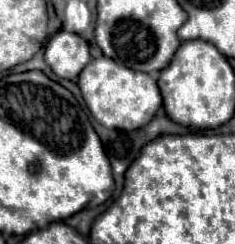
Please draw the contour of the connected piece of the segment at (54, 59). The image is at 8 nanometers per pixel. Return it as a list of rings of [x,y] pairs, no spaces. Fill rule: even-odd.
[[[60,30],[50,38],[44,52],[44,60],[58,78],[76,82],[74,78],[78,78],[82,68],[92,58],[90,58],[88,42],[84,38],[80,38],[78,34]]]

